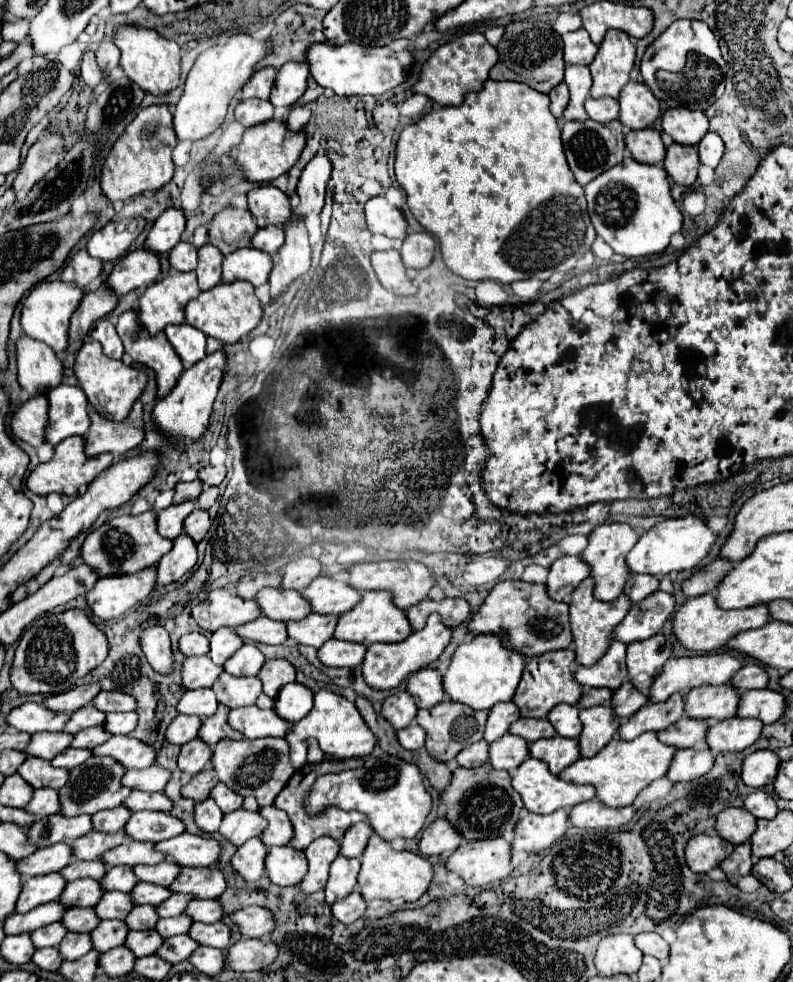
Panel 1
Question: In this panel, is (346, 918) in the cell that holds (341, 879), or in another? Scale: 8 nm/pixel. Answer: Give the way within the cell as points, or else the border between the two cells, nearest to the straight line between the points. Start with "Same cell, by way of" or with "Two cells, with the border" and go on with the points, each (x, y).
Two cells, with the border (331, 905), (339, 900), (344, 900), (353, 890), (358, 888)

